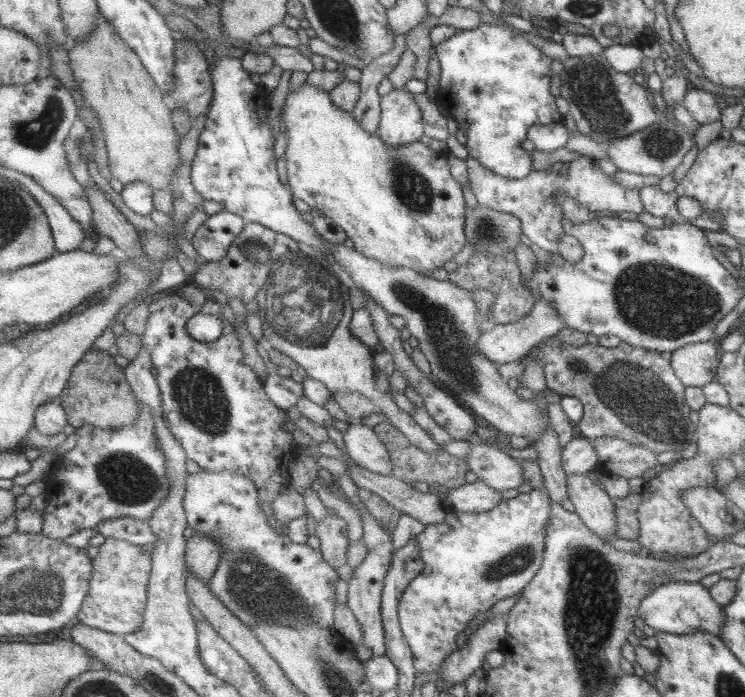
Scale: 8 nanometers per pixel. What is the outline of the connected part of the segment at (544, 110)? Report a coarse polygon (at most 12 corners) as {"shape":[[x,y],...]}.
{"shape":[[497,16],[434,46],[433,101],[468,156],[533,168],[532,124],[562,121],[552,59]]}

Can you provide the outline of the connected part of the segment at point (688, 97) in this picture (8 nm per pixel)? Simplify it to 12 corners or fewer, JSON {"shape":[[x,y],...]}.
{"shape":[[689,87],[682,106],[699,125],[720,120],[721,101]]}

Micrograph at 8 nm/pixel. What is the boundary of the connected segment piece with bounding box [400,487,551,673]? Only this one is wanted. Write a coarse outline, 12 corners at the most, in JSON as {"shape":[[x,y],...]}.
{"shape":[[550,498],[446,505],[400,600],[417,672],[543,560]]}

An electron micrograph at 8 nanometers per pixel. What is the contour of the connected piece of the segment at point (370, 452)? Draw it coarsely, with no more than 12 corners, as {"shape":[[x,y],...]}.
{"shape":[[349,424],[344,440],[357,465],[393,475],[389,449],[374,427]]}

